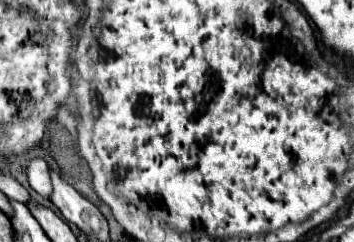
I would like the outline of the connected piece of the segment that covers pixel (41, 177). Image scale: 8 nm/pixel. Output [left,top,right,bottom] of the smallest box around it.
[27,158,53,198]

